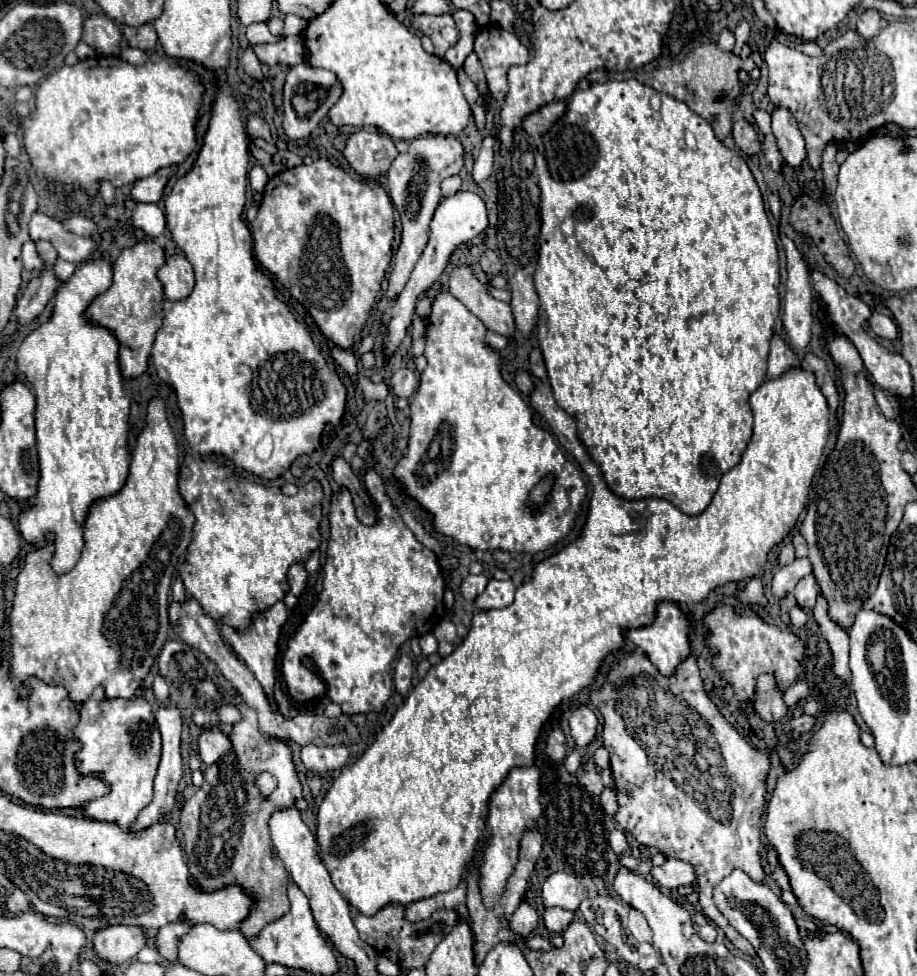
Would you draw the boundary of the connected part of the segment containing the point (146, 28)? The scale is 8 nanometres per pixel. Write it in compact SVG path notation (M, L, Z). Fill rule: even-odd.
M142 24L138 28L132 28L132 26L124 26L122 30L124 38L128 40L128 44L132 48L140 48L144 52L150 52L154 50L156 42L158 42L158 36L156 36L156 30L152 24Z

